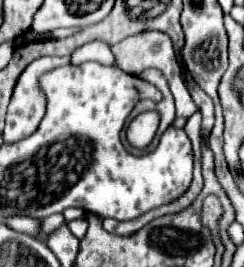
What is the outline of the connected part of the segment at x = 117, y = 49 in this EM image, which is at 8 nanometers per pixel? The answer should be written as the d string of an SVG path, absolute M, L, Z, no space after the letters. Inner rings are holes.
M145 31L145 33L139 33L135 37L127 37L125 41L113 45L111 51L115 55L115 67L119 67L121 71L125 71L129 75L143 73L149 67L149 63L151 63L151 67L159 69L167 77L171 93L175 97L175 107L177 107L179 117L189 119L197 111L197 105L193 103L193 99L191 99L191 95L189 95L189 91L187 91L187 87L183 83L183 71L181 71L181 65L179 65L177 57L175 57L171 39L167 37L167 34L159 31Z

